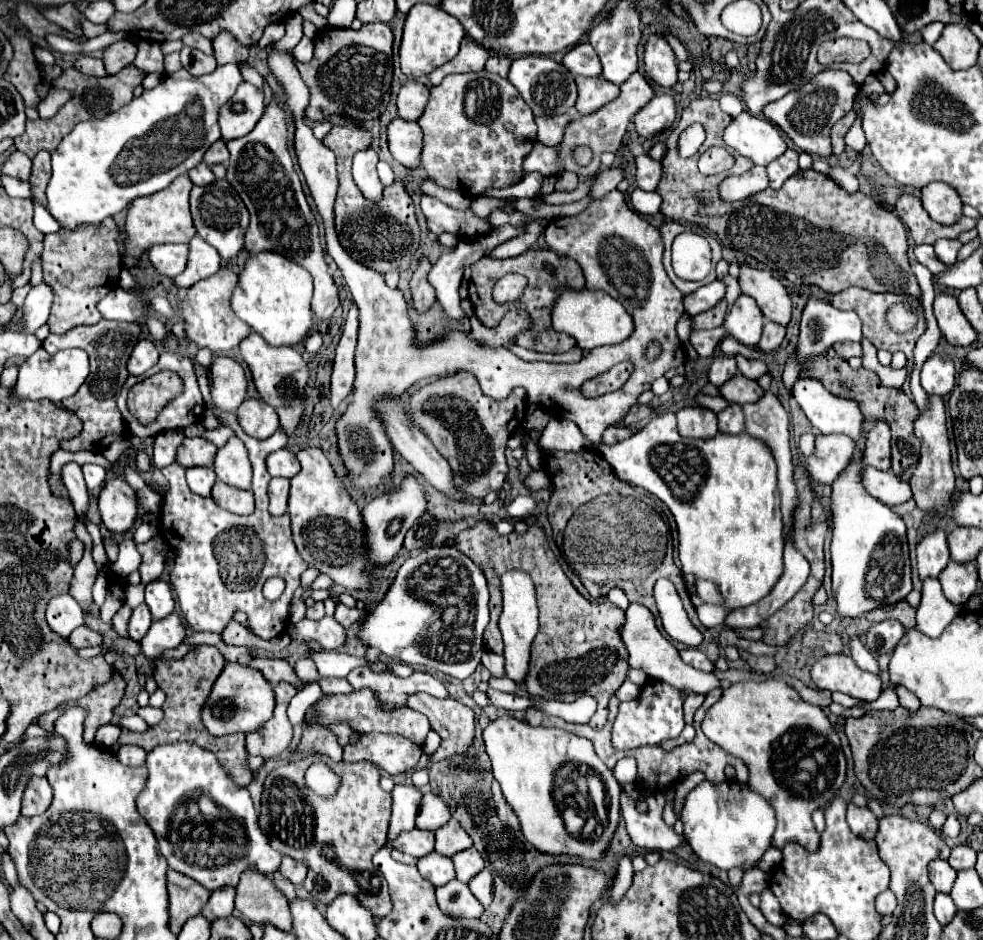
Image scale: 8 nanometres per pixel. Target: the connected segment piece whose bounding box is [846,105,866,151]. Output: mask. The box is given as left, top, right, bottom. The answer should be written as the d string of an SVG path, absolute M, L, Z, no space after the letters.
M856 105L856 121L854 121L854 125L850 127L850 131L848 131L848 135L846 135L846 145L852 147L854 151L862 151L864 145L866 145L866 137L864 137L860 119L862 119L862 113L860 113L860 107Z

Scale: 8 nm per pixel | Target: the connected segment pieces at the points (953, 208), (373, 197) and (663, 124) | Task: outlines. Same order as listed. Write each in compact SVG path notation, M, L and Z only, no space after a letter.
M934 181L928 183L928 187L922 187L922 203L928 215L942 225L952 225L962 217L960 195L956 195L954 187L948 187L942 181Z
M370 147L358 151L354 155L354 163L352 163L352 173L354 173L356 185L360 187L364 197L374 203L382 199L382 183L376 173L376 163L378 163L378 153Z
M656 95L646 107L634 115L634 129L644 139L652 139L666 131L676 119L676 105L670 95Z

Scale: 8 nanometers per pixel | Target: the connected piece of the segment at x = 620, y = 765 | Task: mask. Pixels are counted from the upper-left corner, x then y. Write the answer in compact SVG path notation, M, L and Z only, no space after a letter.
M624 757L616 763L614 767L614 775L618 779L620 785L626 785L626 783L632 783L634 781L634 775L636 775L636 761L632 757Z

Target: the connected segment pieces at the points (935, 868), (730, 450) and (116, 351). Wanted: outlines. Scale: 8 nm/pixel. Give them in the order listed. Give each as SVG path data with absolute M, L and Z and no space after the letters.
M936 859L930 863L930 881L934 885L934 889L938 893L950 893L954 879L956 879L956 871L942 859Z
M666 413L666 415L654 417L648 425L644 425L630 439L620 441L616 445L608 445L604 441L592 443L590 439L584 439L576 423L568 419L552 417L546 429L542 431L538 445L544 451L596 449L598 453L604 455L604 459L610 463L610 467L622 481L656 495L660 501L668 505L678 525L678 541L680 541L678 551L680 551L682 571L692 573L696 579L706 579L706 581L716 583L722 595L722 603L718 607L704 603L696 609L698 619L704 627L708 629L720 627L724 623L724 617L730 611L748 607L764 599L772 591L772 587L778 583L782 569L784 569L780 497L776 489L776 463L774 463L770 449L762 441L756 441L748 433L740 433L740 435L718 433L716 437L706 439L706 441L686 439L676 431L676 415Z
M102 319L96 325L74 327L64 335L50 333L44 339L42 345L50 355L54 355L62 349L70 349L70 347L84 349L90 355L90 367L92 367L86 383L78 389L78 393L74 397L64 399L64 403L62 403L68 411L74 411L84 423L84 429L78 437L74 437L70 441L62 441L62 449L66 449L66 451L80 451L80 449L100 451L102 447L108 447L112 441L118 441L128 433L114 397L116 397L116 391L124 385L124 381L128 377L126 361L132 353L134 343L138 343L140 339L142 339L140 323L118 323L118 321L106 321L106 319Z

